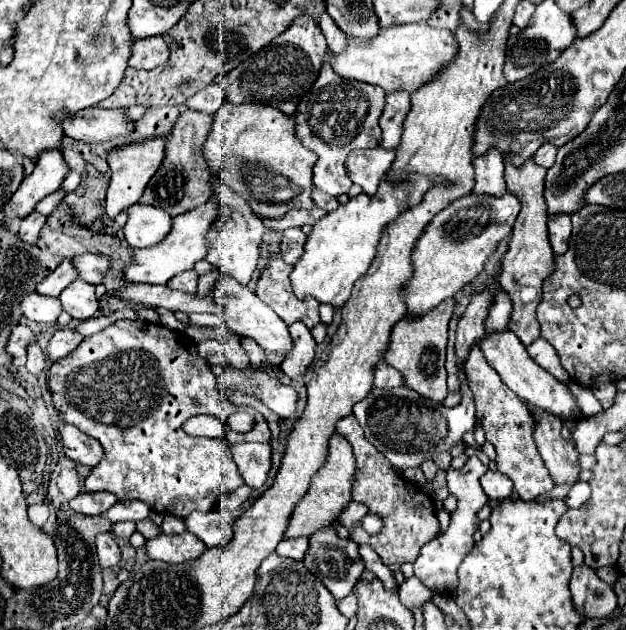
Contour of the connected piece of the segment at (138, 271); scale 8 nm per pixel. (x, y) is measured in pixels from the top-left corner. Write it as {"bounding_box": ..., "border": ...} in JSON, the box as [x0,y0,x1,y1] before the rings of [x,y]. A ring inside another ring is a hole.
{"bounding_box":[124,198,232,284],"border":[[[216,198],[208,200],[204,206],[194,208],[192,212],[184,212],[180,216],[174,218],[174,226],[172,232],[166,236],[166,240],[162,240],[158,246],[154,248],[136,248],[134,250],[134,258],[132,264],[124,268],[124,278],[128,282],[148,282],[148,284],[166,284],[170,278],[174,278],[176,274],[194,268],[194,264],[198,260],[204,260],[206,252],[208,252],[208,244],[206,244],[206,234],[212,228],[212,224],[216,220],[228,220],[232,214],[230,208],[226,208],[224,204],[220,204]]]}

